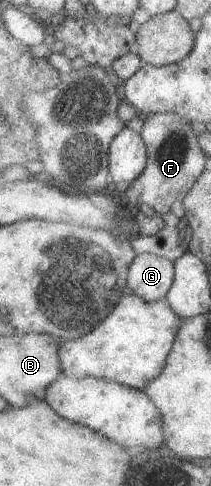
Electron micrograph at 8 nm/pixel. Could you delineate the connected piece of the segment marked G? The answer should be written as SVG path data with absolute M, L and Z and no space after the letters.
M138 254L132 263L128 287L145 300L155 302L169 294L175 282L175 262L151 254Z

